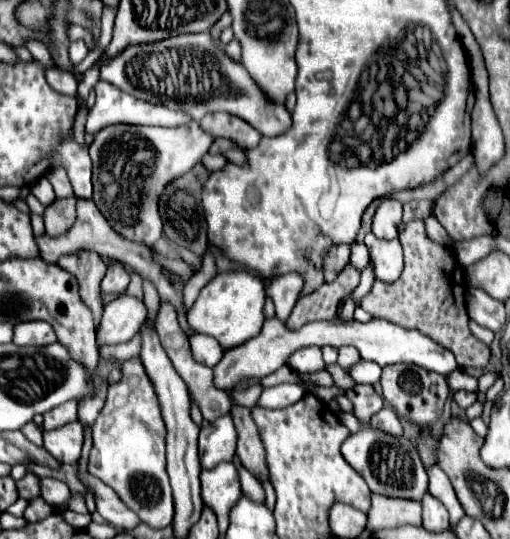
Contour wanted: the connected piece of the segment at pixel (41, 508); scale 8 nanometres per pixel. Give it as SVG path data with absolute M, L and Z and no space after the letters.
M35 498L35 500L29 502L23 518L25 518L27 522L41 522L41 520L45 520L51 512L53 512L53 508L51 508L43 498Z

